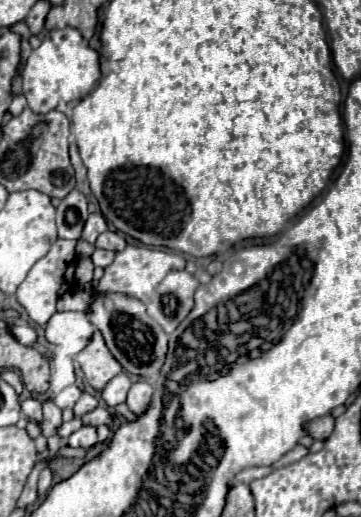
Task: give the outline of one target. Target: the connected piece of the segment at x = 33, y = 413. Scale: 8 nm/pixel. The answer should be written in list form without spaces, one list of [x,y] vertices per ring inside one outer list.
[[[28,398],[21,402],[24,414],[30,419],[41,424],[43,420],[42,403],[35,398]]]

